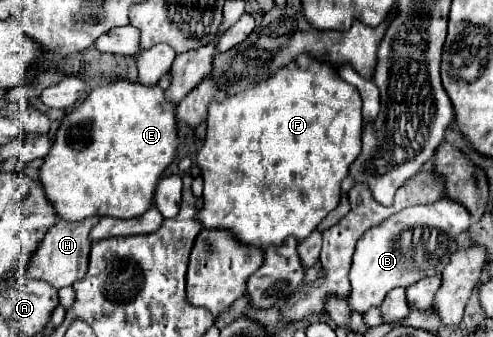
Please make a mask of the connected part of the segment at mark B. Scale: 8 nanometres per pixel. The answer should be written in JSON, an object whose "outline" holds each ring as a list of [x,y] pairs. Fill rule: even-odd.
{"outline":[[[439,198],[435,204],[405,208],[377,224],[377,228],[369,228],[357,242],[349,270],[351,292],[347,296],[347,304],[351,312],[365,314],[369,308],[379,306],[389,290],[397,286],[407,288],[421,278],[441,274],[449,256],[457,250],[455,236],[467,230],[469,224],[471,216],[461,204],[449,198]],[[405,238],[411,238],[411,244],[405,242]]]}

